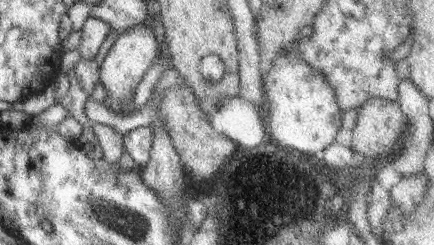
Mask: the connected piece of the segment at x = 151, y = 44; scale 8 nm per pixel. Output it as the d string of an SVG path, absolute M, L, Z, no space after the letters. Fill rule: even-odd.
M137 25L119 35L119 39L113 43L113 47L101 65L100 80L107 90L109 102L127 102L133 98L137 86L145 76L145 73L153 66L159 53L159 43L152 27Z

